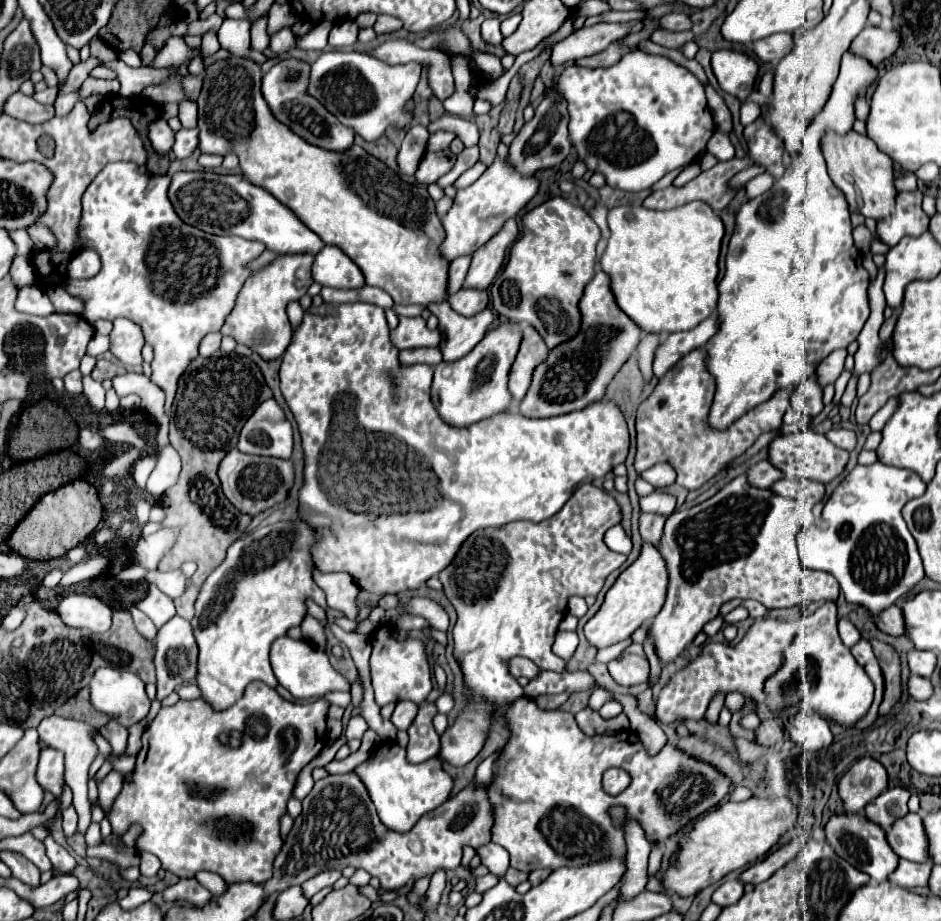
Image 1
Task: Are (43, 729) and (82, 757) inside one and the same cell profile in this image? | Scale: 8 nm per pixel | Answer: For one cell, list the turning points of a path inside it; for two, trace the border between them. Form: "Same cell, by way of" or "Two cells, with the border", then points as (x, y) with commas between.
Same cell, by way of (66, 735)

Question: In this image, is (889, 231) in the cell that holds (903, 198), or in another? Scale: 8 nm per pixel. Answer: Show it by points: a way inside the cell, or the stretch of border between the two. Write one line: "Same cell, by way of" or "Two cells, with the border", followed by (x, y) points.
Same cell, by way of (898, 213), (891, 232)

